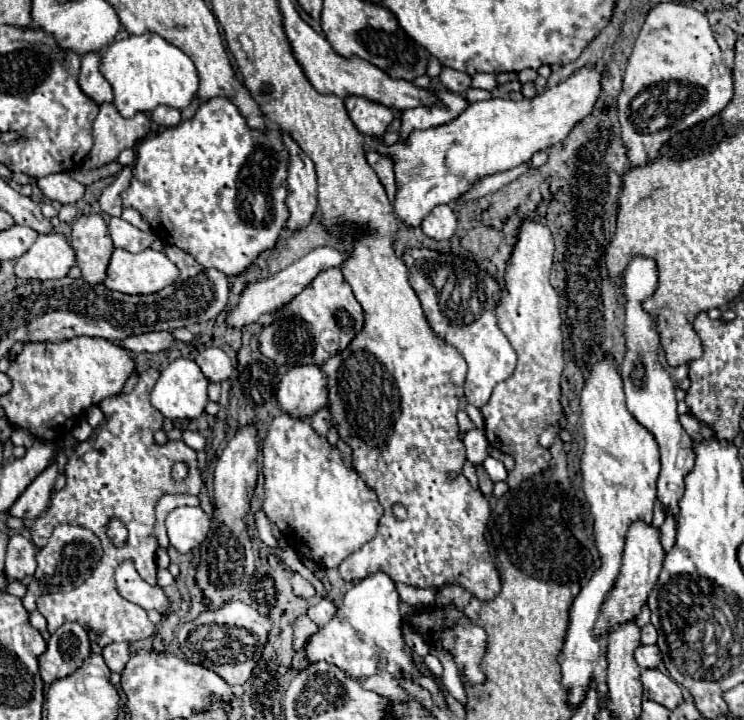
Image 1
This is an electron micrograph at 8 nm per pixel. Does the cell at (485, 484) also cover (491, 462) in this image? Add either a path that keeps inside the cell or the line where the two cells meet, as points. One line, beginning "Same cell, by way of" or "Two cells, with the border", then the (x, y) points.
Two cells, with the border (482, 464), (485, 468), (485, 471), (487, 472), (487, 475), (489, 475), (489, 479), (491, 479), (491, 481), (493, 481), (494, 484)

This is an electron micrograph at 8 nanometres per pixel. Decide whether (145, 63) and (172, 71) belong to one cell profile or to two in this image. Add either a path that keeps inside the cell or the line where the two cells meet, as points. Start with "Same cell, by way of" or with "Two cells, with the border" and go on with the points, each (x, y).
Same cell, by way of (158, 70)

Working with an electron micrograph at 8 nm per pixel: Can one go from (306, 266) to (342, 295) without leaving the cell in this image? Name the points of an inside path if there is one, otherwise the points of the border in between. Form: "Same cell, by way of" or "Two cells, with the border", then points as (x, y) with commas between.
Two cells, with the border (270, 316), (277, 309), (290, 303), (294, 296), (302, 293), (305, 287), (308, 287), (321, 271), (326, 271), (330, 268), (340, 268)

